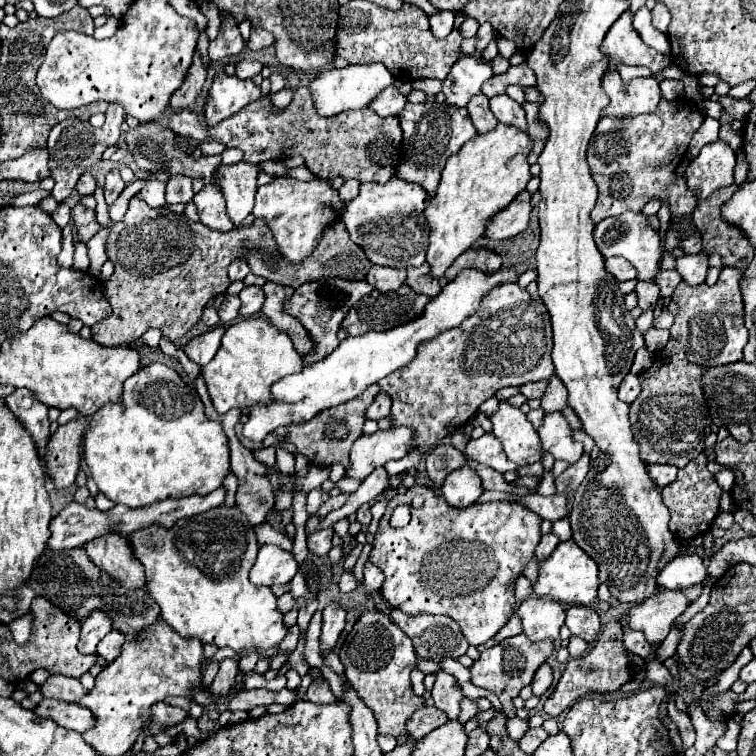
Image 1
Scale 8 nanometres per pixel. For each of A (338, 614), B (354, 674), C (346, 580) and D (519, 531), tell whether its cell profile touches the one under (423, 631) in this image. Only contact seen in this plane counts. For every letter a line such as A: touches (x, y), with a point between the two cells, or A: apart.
A: apart
B: touches (404, 633)
C: apart
D: touches (439, 614)

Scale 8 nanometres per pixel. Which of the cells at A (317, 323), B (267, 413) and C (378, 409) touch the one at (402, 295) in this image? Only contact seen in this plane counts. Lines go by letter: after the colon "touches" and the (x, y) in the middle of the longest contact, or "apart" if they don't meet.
A: touches (352, 306)
B: touches (392, 326)
C: apart

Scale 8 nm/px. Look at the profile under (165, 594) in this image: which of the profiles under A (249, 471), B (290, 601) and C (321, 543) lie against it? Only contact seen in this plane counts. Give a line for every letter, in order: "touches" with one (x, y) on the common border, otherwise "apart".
A: touches (244, 515)
B: touches (277, 606)
C: apart

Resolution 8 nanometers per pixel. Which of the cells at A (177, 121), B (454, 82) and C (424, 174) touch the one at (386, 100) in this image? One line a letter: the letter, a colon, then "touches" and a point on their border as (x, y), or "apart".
A: touches (379, 114)
B: apart
C: touches (403, 108)

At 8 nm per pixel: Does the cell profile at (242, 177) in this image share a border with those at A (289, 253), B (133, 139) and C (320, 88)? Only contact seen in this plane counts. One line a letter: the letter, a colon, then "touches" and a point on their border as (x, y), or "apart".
A: touches (254, 199)
B: touches (215, 172)
C: apart

